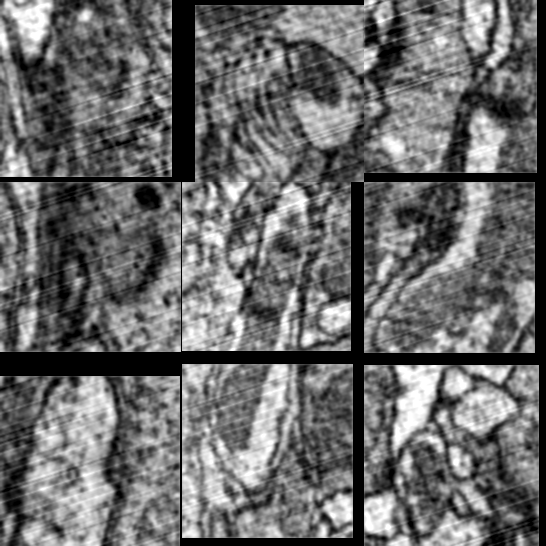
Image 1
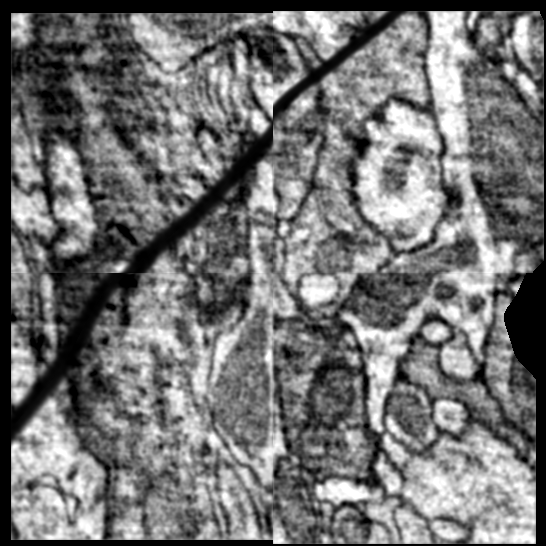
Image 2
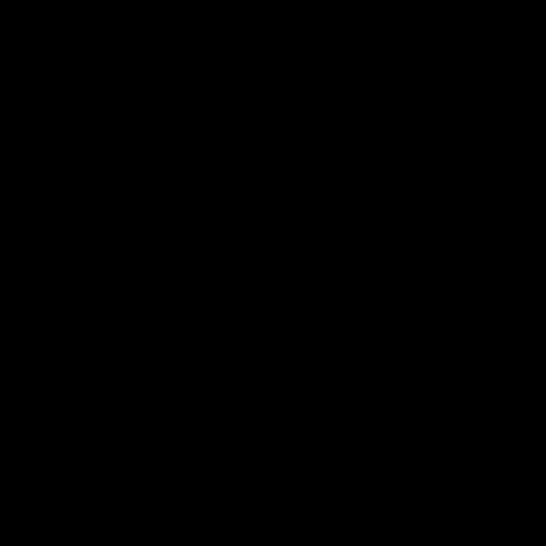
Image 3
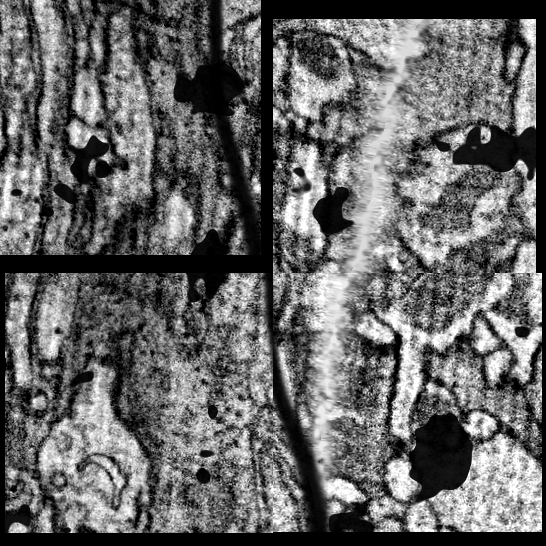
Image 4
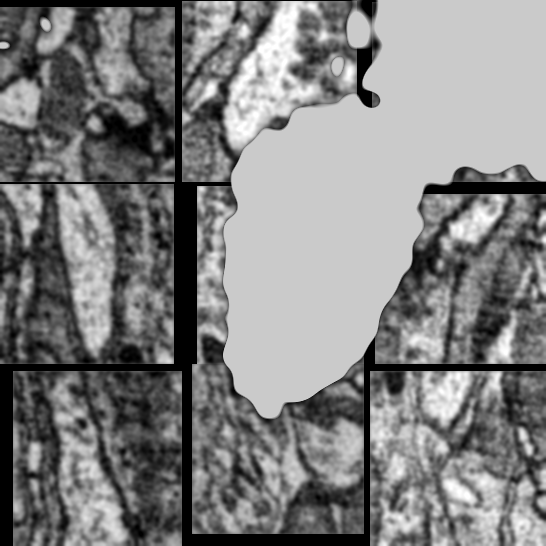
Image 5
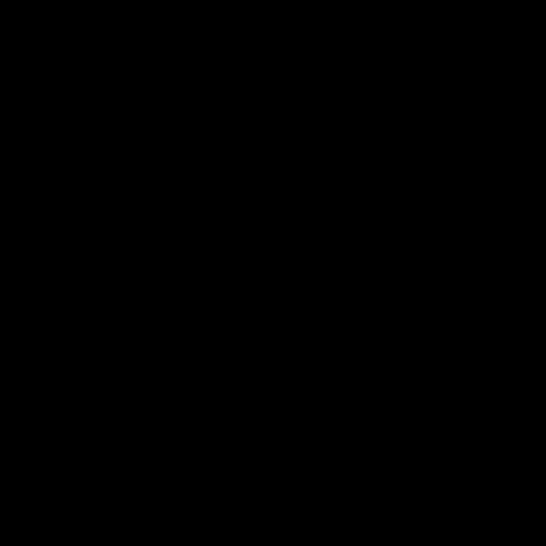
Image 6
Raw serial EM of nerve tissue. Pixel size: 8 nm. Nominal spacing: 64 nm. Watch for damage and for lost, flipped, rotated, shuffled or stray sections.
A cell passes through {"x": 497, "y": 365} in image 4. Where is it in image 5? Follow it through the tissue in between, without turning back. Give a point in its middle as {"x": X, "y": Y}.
{"x": 118, "y": 71}

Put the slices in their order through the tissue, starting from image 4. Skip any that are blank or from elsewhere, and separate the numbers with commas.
4, 2, 1, 5

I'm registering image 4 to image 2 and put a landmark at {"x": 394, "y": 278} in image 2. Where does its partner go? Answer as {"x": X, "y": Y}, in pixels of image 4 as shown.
{"x": 451, "y": 287}

